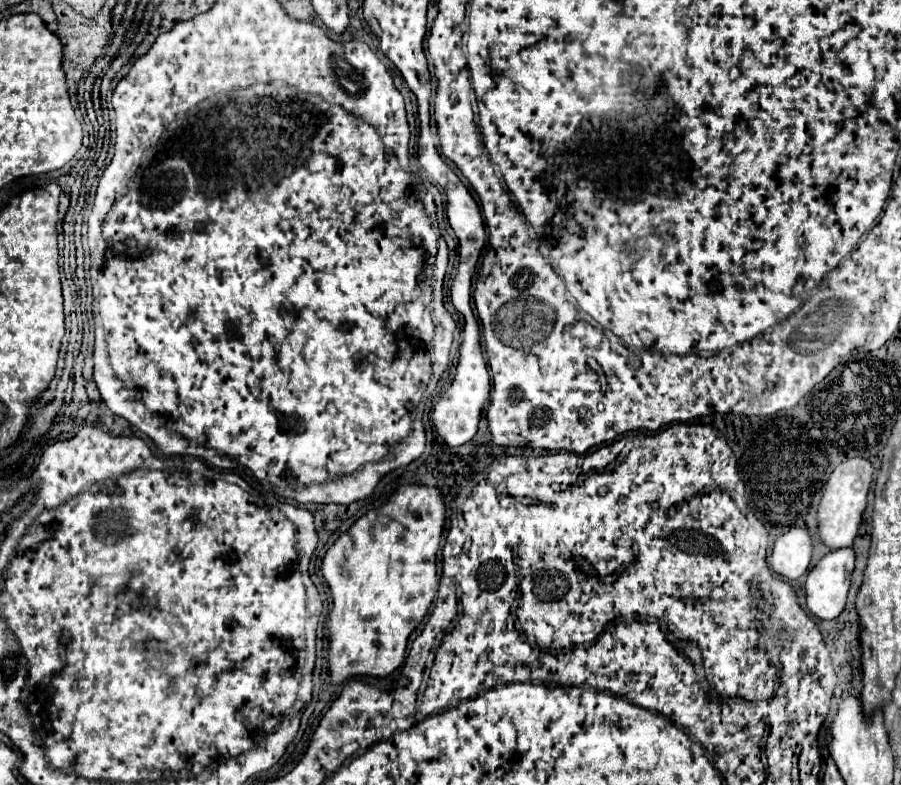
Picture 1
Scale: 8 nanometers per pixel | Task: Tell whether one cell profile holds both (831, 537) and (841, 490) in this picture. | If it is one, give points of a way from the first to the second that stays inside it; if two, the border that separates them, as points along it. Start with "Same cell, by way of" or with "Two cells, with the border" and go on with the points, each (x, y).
Same cell, by way of (839, 514)

